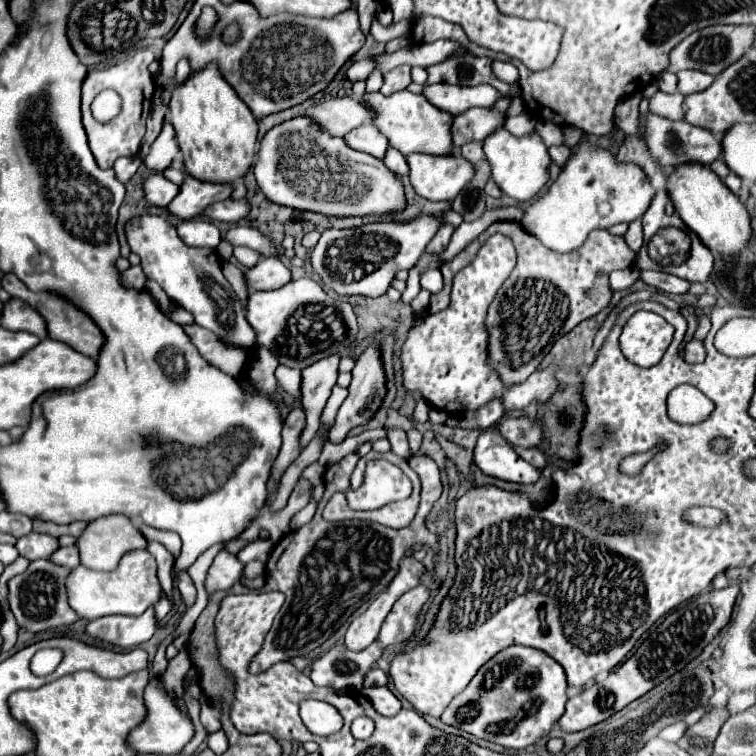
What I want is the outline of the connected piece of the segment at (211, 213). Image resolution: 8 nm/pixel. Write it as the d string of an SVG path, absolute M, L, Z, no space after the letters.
M227 198L227 200L223 200L223 202L215 202L215 204L211 204L211 206L203 212L203 216L211 218L211 220L233 222L233 224L235 224L235 222L243 220L243 218L249 214L249 210L251 210L251 206L247 204L245 198L241 198L241 200Z

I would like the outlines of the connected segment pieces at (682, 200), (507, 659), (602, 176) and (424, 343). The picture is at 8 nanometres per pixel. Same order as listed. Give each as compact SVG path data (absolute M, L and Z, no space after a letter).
M687 162L673 168L667 176L667 194L673 200L675 212L681 216L685 226L693 230L711 250L717 250L719 254L739 252L751 238L749 214L745 206L723 184L723 180L715 172L711 172L709 166Z
M507 646L479 668L467 688L445 708L441 720L477 738L521 750L549 734L565 710L565 692L567 680L559 662L537 648Z
M583 140L577 144L551 188L525 210L521 224L547 248L555 252L571 252L585 242L591 230L609 228L619 222L629 224L641 218L653 196L655 188L641 166L619 162L607 148Z
M493 234L481 246L475 260L455 274L451 304L439 314L423 314L423 318L419 316L401 346L403 388L419 390L433 408L448 414L461 414L461 410L479 410L491 400L501 400L505 412L496 422L501 435L512 446L539 448L543 433L537 420L530 421L527 416L512 418L509 411L524 410L534 401L549 402L559 388L559 380L555 378L557 368L547 366L535 370L533 376L529 376L520 385L505 386L489 362L489 332L485 326L487 308L513 272L515 264L517 252L511 238L505 234Z

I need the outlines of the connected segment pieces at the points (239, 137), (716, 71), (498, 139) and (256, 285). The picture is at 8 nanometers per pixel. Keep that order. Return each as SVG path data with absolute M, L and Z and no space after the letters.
M215 62L199 72L191 72L185 82L175 84L167 114L175 126L185 170L191 176L227 184L247 174L257 146L257 120L247 104L231 90L231 84L223 78Z
M709 26L703 30L693 32L687 36L673 52L671 52L671 66L669 72L679 70L701 70L711 76L719 76L727 66L737 62L753 44L755 26Z
M499 128L499 132L493 132L487 140L483 140L483 150L485 156L491 164L491 176L493 180L499 184L499 188L519 200L519 202L527 202L531 198L535 198L539 194L539 190L547 184L549 180L549 152L547 146L543 144L543 140L539 138L539 134L529 134L529 136L513 136L511 132L507 132L505 128Z
M281 258L259 260L255 268L245 272L251 290L273 290L291 282L291 268Z

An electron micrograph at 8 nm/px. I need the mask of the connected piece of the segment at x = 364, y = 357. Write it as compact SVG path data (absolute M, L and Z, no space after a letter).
M369 346L359 356L359 360L353 368L353 380L349 384L349 396L345 398L345 402L341 404L341 408L337 412L335 423L328 433L328 440L332 443L340 443L345 440L345 436L351 428L361 426L367 420L371 420L371 416L381 406L383 396L385 396L385 372L383 372L383 364L381 364L381 354L379 354L377 346Z

